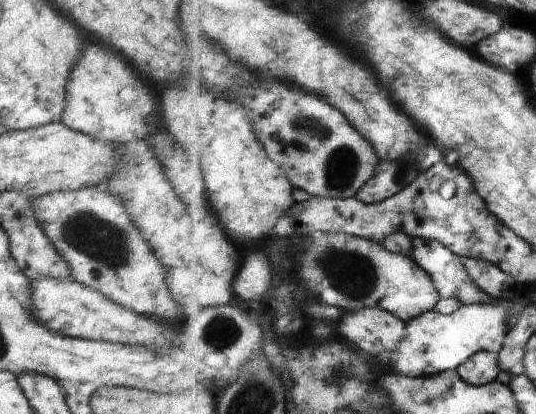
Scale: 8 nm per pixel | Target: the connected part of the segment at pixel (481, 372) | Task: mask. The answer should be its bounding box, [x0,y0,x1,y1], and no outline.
[462,352,502,386]

